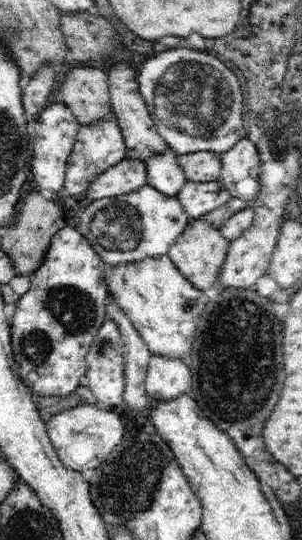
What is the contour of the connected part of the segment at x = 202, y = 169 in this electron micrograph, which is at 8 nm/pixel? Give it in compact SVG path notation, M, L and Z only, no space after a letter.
M208 151L178 155L178 164L182 166L187 181L220 181L222 161L220 154Z

